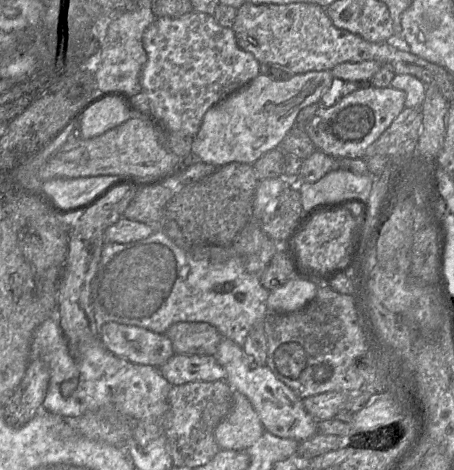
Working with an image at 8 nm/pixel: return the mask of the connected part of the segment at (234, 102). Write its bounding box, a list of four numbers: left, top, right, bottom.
[190,71,333,168]

